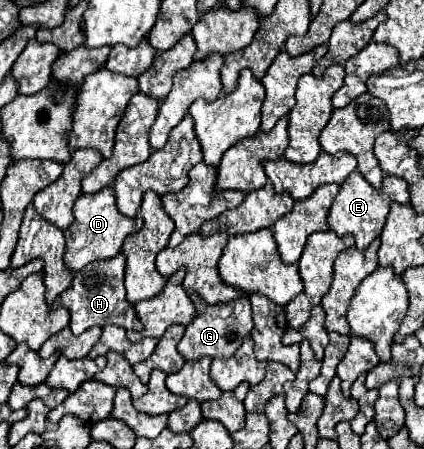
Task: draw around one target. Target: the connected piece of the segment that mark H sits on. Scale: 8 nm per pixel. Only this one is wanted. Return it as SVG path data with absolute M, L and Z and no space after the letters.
M119 253L115 259L107 259L107 263L93 263L91 267L83 267L73 275L71 287L49 307L65 307L71 313L71 331L73 335L83 333L93 325L119 325L123 329L141 331L141 323L137 321L135 307L125 299L125 285L123 285L123 271L125 271L125 257Z

